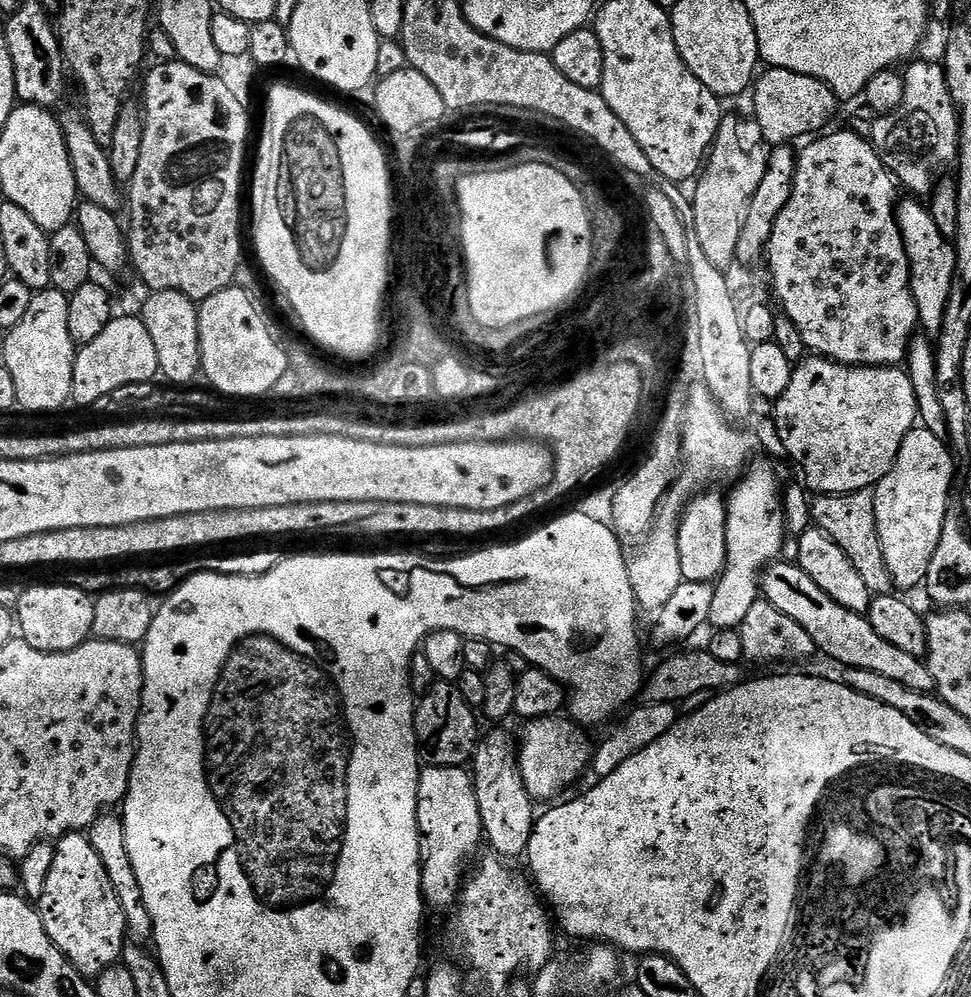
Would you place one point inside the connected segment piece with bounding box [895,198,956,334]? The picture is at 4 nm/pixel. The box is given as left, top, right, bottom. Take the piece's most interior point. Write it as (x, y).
(931, 257)

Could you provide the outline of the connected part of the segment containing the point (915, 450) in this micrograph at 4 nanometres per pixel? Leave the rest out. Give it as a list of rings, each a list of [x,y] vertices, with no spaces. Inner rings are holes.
[[[913,428],[892,457],[888,473],[874,486],[874,518],[882,558],[897,589],[919,589],[923,585],[930,558],[938,550],[938,538],[942,538],[942,526],[950,512],[948,490],[952,486],[952,456],[944,443],[928,428]]]

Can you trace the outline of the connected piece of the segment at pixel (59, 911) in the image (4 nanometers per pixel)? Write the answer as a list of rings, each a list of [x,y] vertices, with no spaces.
[[[70,832],[55,841],[54,864],[46,874],[38,911],[54,946],[85,978],[95,978],[121,959],[125,948],[124,911],[108,884],[106,870],[84,832]]]

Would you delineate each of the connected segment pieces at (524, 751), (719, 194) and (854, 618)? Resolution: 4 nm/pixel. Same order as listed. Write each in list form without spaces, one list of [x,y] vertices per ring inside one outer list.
[[[543,716],[540,720],[529,720],[523,725],[524,729],[520,732],[520,750],[518,746],[520,777],[524,780],[525,790],[528,792],[528,795],[536,802],[552,799],[552,801],[555,801],[557,799],[555,796],[563,788],[574,783],[583,772],[587,773],[589,771],[592,762],[594,744],[593,741],[588,741],[589,733],[571,719],[560,719],[556,716]]]
[[[723,115],[720,120],[719,128],[716,131],[716,137],[713,140],[712,147],[709,151],[705,166],[697,179],[698,184],[694,188],[692,196],[692,224],[690,220],[690,232],[694,234],[694,244],[705,254],[706,258],[718,266],[721,271],[736,260],[737,242],[740,237],[740,225],[743,221],[742,209],[747,205],[758,190],[758,183],[762,182],[765,177],[765,168],[768,165],[767,153],[759,152],[752,138],[759,139],[760,130],[754,122],[743,122],[736,116]]]
[[[773,562],[760,574],[760,590],[763,599],[769,600],[786,618],[794,618],[806,634],[815,642],[821,653],[825,652],[832,660],[837,660],[844,668],[870,670],[874,674],[883,674],[915,692],[935,693],[936,683],[930,674],[927,663],[921,657],[906,653],[891,642],[880,638],[869,622],[867,615],[846,610],[846,606],[838,606],[830,594],[822,594],[818,590],[810,574],[802,570],[799,564],[789,562],[780,564]]]

